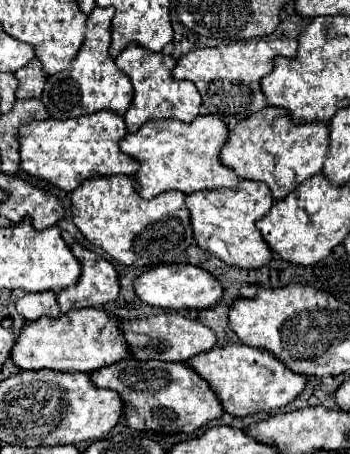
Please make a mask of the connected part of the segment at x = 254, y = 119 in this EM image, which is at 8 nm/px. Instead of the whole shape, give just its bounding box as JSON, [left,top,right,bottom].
[220,107,330,199]

